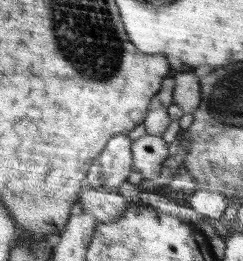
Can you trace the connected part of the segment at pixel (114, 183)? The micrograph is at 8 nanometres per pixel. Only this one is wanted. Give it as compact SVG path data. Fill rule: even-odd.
M120 133L109 141L101 153L103 189L117 190L127 180L133 167L131 141L128 133Z

